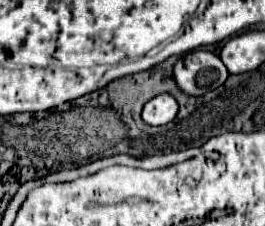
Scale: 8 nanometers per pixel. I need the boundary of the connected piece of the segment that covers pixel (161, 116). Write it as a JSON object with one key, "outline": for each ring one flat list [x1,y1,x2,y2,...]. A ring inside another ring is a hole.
{"outline":[[161,93,161,95,157,95,145,103,143,121,147,125,165,125,165,123,173,121,177,111,179,111,177,99,169,93]]}

